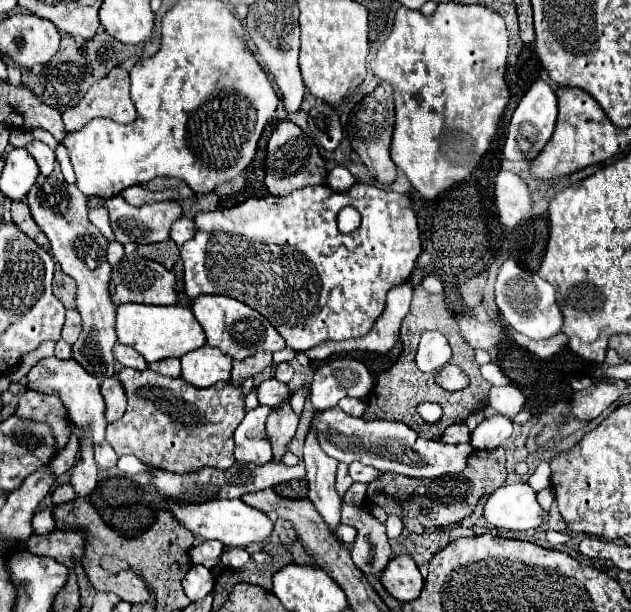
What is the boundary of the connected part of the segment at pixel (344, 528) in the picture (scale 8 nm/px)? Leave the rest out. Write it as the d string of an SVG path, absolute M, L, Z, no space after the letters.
M340 523L334 533L338 535L338 539L340 539L342 543L346 543L346 545L354 543L354 537L356 537L356 529L354 529L354 527L348 527L348 525L342 525L342 523Z

